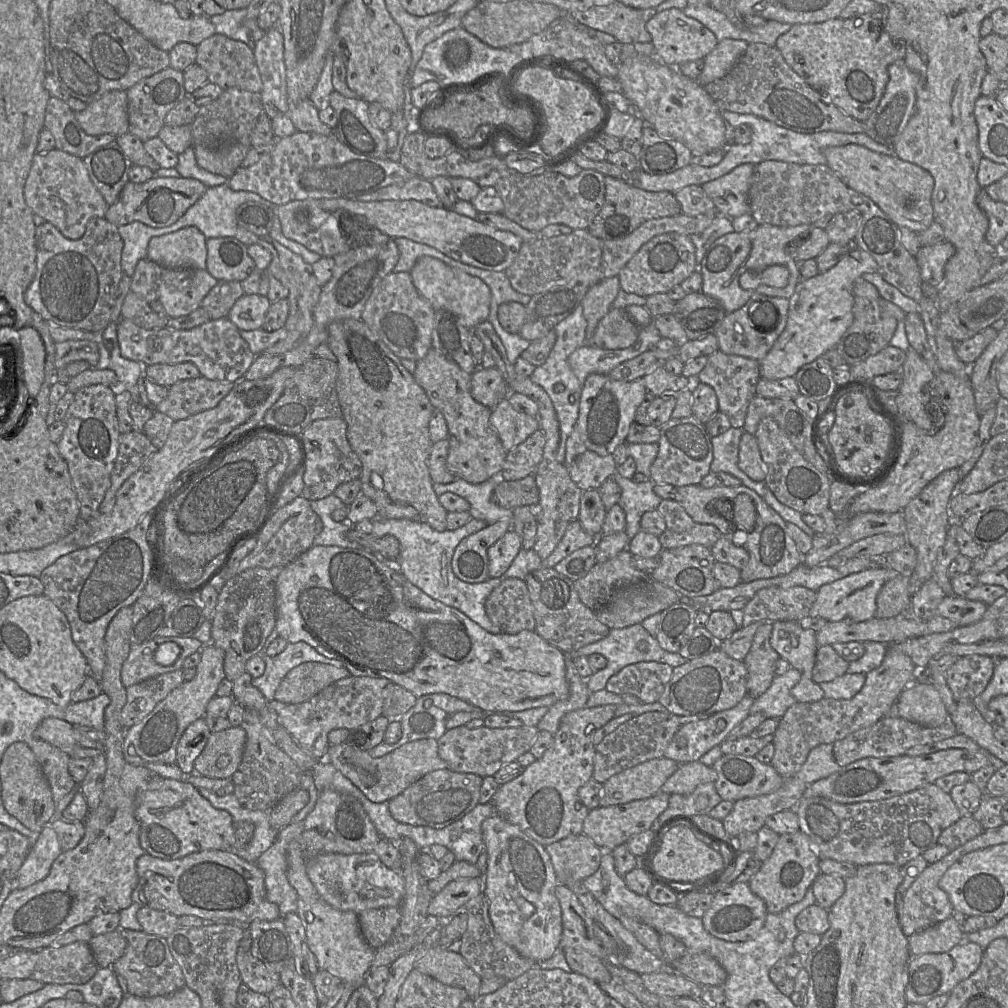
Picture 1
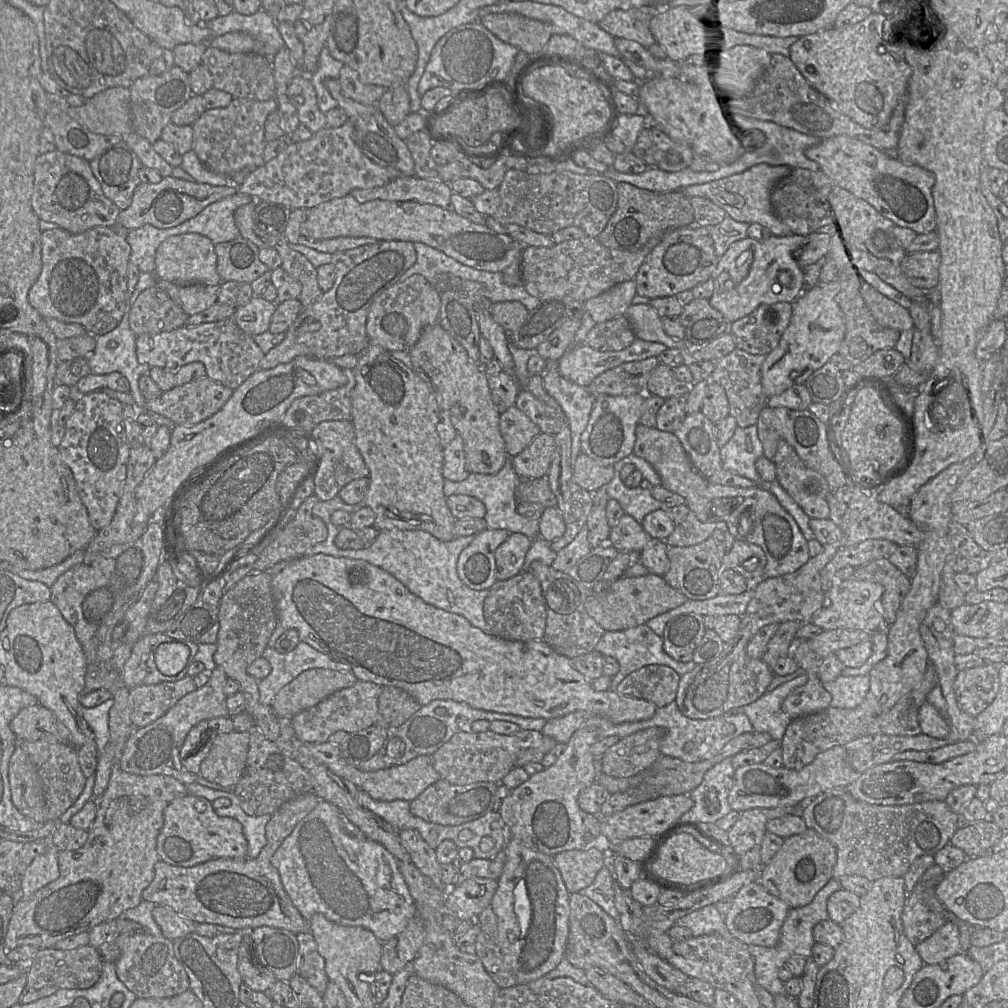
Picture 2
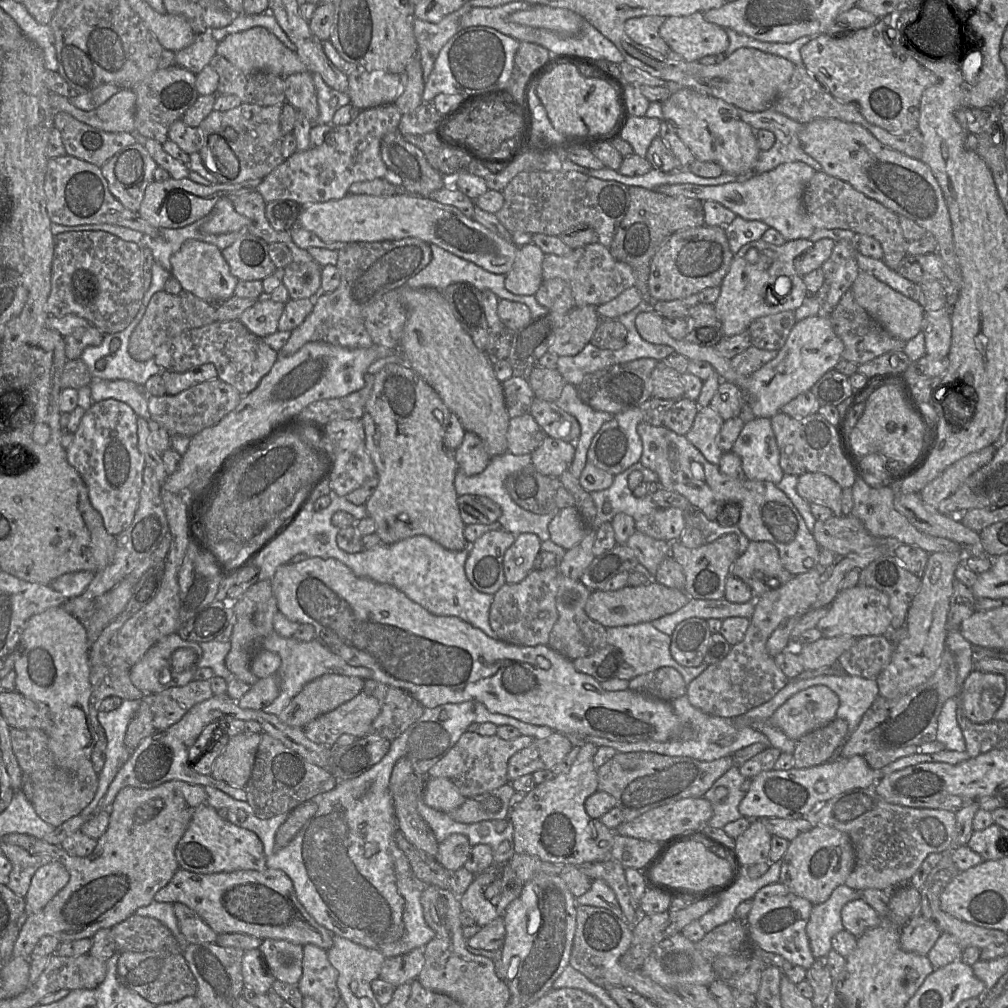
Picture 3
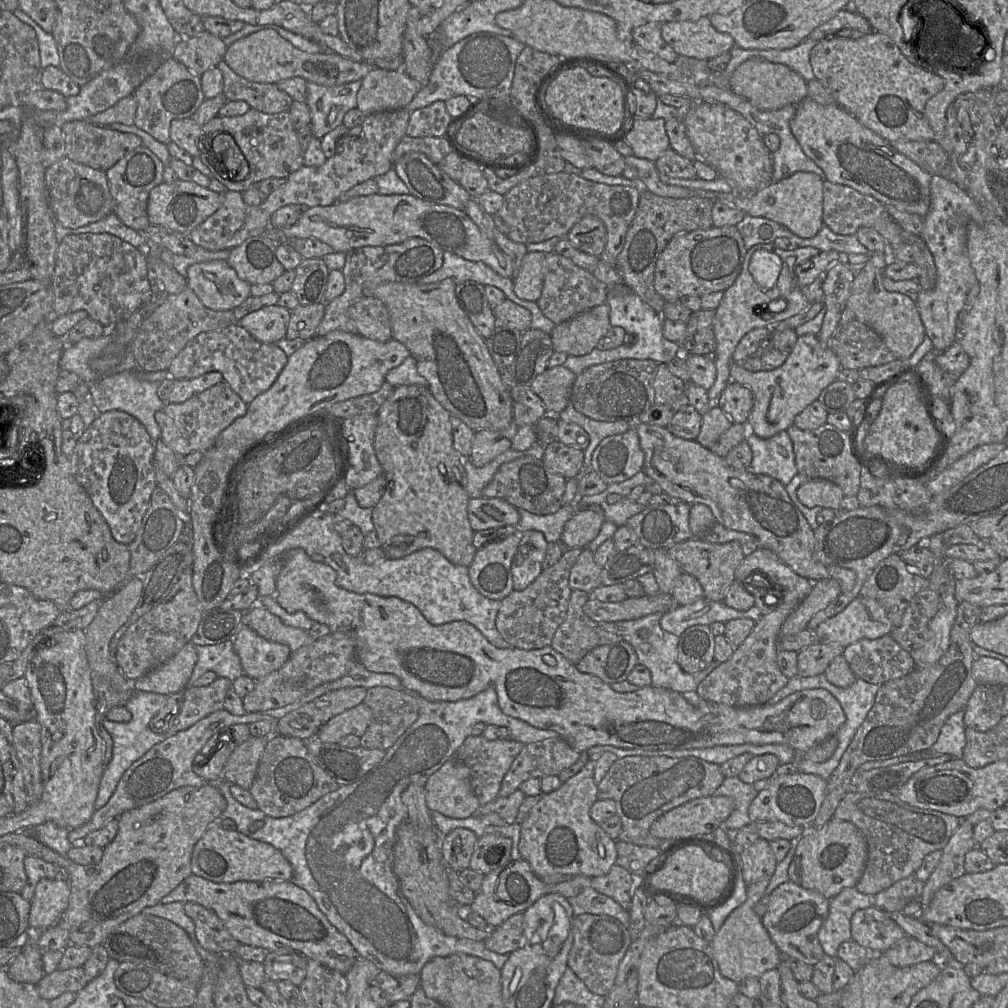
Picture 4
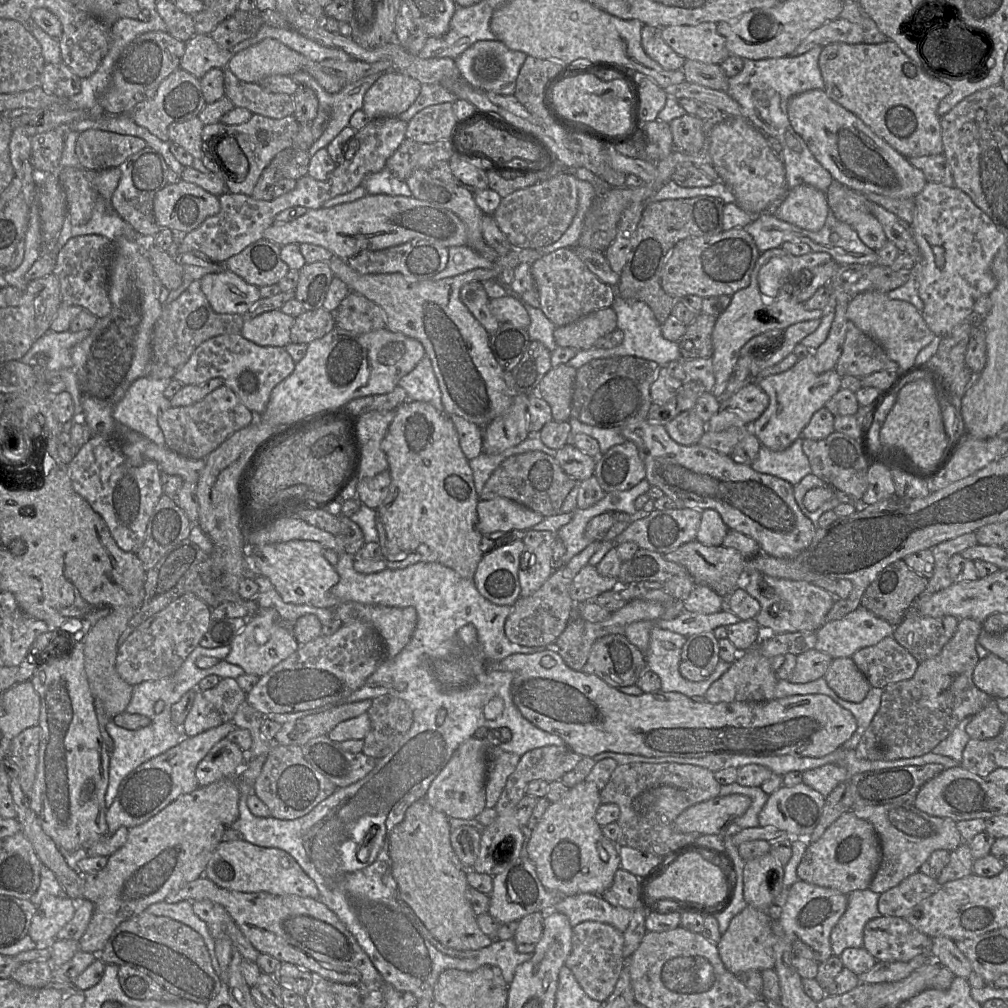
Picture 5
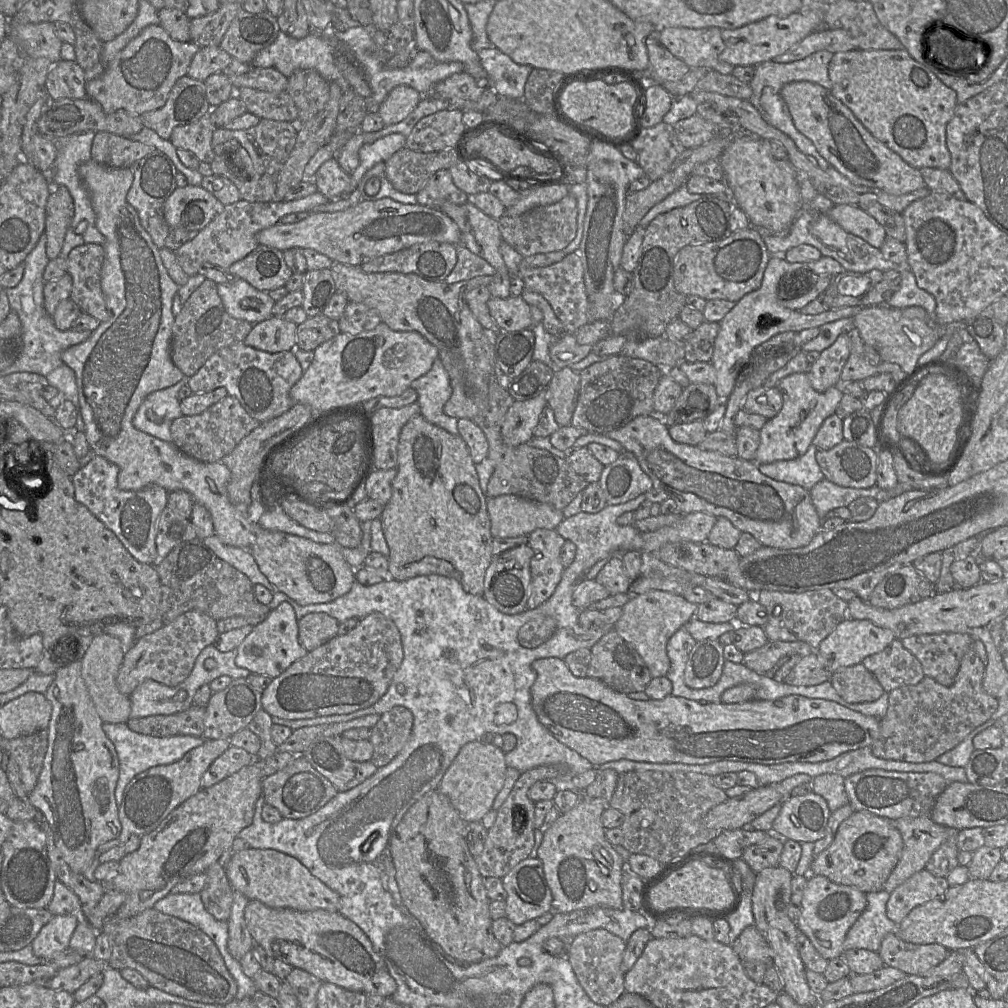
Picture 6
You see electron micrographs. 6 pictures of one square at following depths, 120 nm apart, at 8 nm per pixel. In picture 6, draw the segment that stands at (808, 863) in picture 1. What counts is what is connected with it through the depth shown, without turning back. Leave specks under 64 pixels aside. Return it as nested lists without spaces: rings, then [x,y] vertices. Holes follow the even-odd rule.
[[[855,811],[840,824],[831,845],[815,856],[810,874],[825,876],[836,884],[851,886],[864,893],[878,892],[883,890],[897,865],[902,849],[902,836],[892,820],[869,811]]]

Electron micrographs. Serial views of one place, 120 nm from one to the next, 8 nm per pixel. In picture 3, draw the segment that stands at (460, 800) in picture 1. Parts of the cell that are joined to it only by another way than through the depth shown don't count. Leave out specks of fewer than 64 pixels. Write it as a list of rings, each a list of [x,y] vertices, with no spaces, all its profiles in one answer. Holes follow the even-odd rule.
[[[510,783],[482,794],[466,798],[457,809],[447,813],[460,823],[474,823],[483,820],[509,820],[510,799],[515,789]]]

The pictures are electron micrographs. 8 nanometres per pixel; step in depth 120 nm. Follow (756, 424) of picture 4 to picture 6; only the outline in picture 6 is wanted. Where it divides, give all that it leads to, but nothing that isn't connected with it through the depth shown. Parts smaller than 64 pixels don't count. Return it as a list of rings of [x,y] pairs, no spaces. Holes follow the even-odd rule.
[[[794,373],[781,379],[776,388],[781,392],[783,406],[776,416],[767,420],[759,430],[760,444],[754,461],[769,464],[780,460],[791,460],[806,453],[824,420],[835,413],[844,395],[838,386],[818,392],[810,384],[808,373]]]

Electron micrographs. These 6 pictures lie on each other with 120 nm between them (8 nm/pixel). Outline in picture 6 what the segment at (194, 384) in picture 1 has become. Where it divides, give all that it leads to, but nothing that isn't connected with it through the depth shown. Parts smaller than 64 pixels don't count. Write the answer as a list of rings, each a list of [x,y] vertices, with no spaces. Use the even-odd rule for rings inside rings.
[[[225,396],[198,415],[182,415],[170,426],[171,442],[186,455],[201,462],[218,462],[261,422],[252,418],[234,396]]]

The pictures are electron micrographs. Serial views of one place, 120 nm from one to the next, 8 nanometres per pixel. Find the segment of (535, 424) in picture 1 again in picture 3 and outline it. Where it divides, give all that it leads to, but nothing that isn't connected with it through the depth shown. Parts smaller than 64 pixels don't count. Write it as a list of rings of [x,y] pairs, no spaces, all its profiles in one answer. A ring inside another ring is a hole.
[[[529,414],[510,418],[507,431],[507,451],[513,455],[531,454],[546,437]]]

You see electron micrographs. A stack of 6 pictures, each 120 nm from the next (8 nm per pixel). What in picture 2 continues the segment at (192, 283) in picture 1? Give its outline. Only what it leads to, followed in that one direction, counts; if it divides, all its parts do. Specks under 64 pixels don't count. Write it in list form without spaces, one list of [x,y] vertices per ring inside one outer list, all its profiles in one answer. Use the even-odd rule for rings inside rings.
[[[156,278],[157,290],[167,293],[189,316],[200,313],[217,303],[220,286],[193,284],[181,286]]]

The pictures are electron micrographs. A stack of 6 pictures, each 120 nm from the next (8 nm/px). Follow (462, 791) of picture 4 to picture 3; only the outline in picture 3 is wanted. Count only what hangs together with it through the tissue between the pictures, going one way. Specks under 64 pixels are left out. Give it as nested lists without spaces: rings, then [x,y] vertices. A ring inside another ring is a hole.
[[[427,778],[422,802],[428,807],[449,813],[460,807],[465,800],[466,798],[448,778]]]

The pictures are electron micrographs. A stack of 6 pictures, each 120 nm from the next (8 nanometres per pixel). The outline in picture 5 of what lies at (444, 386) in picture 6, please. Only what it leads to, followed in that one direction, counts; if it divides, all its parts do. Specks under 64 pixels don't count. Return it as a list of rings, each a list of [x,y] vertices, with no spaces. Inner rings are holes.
[[[426,355],[410,373],[400,379],[398,386],[407,392],[408,400],[429,403],[439,412],[445,413],[439,384]]]

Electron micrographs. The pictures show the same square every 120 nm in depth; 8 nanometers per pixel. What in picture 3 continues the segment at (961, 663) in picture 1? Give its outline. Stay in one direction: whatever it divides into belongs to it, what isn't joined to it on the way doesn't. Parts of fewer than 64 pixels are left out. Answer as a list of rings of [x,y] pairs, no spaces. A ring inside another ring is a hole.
[[[974,669],[963,682],[959,700],[967,718],[982,724],[993,720],[1005,694],[1006,680],[1003,674]]]

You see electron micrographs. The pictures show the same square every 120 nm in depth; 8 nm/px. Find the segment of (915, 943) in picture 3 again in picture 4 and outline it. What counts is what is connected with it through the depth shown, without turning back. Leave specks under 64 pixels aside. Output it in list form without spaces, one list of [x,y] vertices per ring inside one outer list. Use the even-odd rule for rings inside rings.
[[[905,936],[883,953],[896,967],[907,967],[920,962],[933,961],[935,949],[919,940]]]

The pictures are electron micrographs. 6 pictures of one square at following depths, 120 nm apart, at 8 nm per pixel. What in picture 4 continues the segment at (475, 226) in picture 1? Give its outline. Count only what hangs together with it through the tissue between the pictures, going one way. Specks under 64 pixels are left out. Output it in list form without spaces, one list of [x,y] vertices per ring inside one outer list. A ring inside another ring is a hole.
[[[411,194],[357,196],[329,206],[308,208],[292,226],[282,230],[288,241],[298,238],[316,238],[336,252],[348,252],[363,246],[398,244],[408,238],[420,237],[470,261],[480,261],[499,275],[513,276],[513,263],[500,247],[484,234],[464,212],[452,206],[421,200]]]

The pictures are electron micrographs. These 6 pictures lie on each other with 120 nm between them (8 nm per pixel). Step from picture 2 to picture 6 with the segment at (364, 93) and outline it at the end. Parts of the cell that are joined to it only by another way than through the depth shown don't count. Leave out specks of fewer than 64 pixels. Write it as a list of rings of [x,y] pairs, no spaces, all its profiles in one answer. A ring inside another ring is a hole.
[[[407,85],[394,87],[376,108],[385,125],[402,121],[418,105],[423,95]]]

